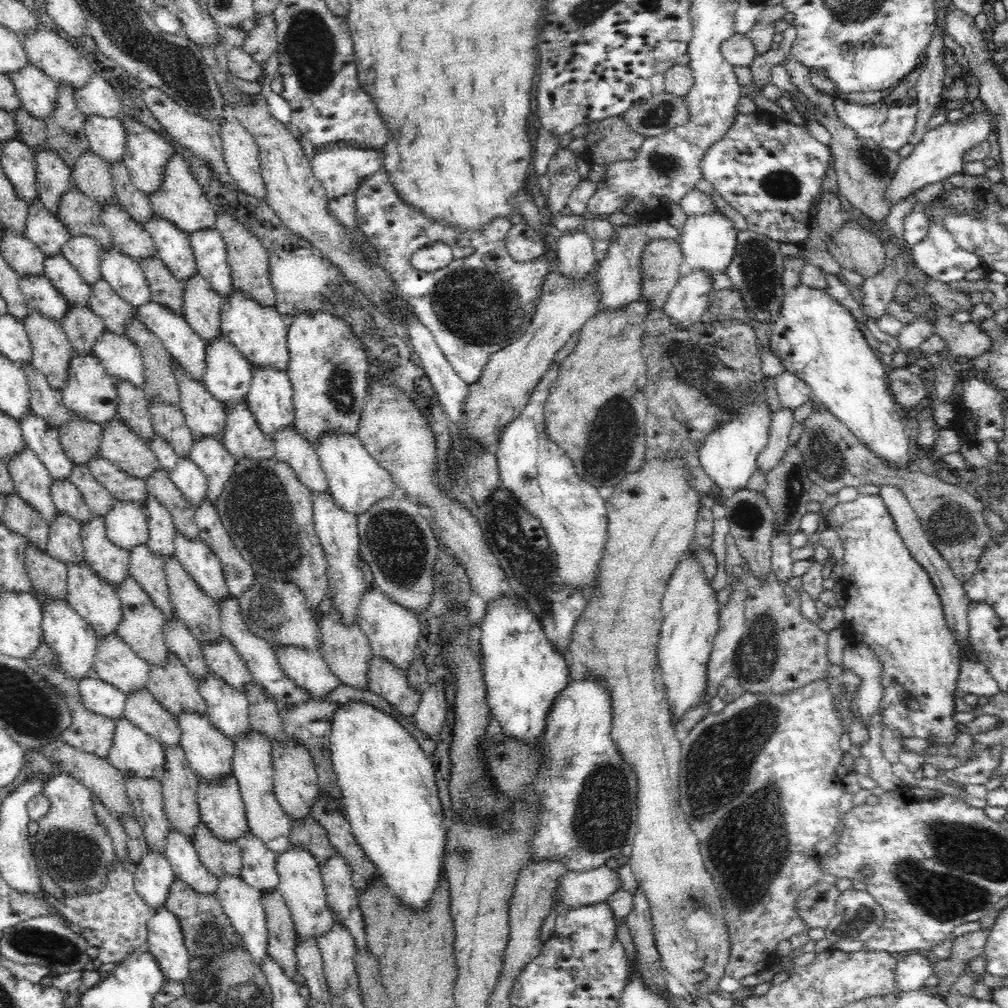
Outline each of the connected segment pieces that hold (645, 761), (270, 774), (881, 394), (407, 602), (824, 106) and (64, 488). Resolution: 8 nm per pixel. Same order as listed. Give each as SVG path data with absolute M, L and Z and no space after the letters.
M666 453L663 457L658 457L649 461L642 460L642 466L638 467L635 471L625 474L624 478L613 486L613 492L611 496L605 502L608 516L608 534L606 534L606 546L604 546L604 556L602 560L598 562L598 574L596 586L594 590L590 592L588 598L588 605L585 607L584 612L577 618L574 625L571 641L569 642L568 658L569 664L569 680L580 680L588 675L592 677L598 677L606 683L606 689L610 693L610 699L612 699L612 707L614 707L614 714L612 714L612 732L610 737L612 741L616 743L622 759L626 761L626 764L630 765L636 773L636 781L638 781L638 830L636 830L633 848L631 855L629 856L628 863L634 873L636 882L642 887L644 895L648 897L648 904L650 905L650 912L652 913L653 933L656 941L658 952L660 953L661 963L664 968L686 988L686 992L696 997L703 997L704 994L717 993L719 991L718 983L720 979L725 976L724 968L728 964L728 956L730 956L730 937L728 934L728 925L724 918L723 902L717 891L716 885L713 881L713 876L707 871L703 858L699 849L699 842L697 836L688 824L686 815L681 811L680 807L680 793L679 793L679 768L681 763L681 740L675 735L675 725L671 722L671 716L668 708L668 699L666 699L666 693L664 683L662 682L662 674L659 666L659 659L657 658L657 646L660 636L660 626L663 621L663 610L661 609L661 602L664 592L667 590L668 582L672 576L674 570L676 570L677 564L681 561L684 552L688 549L689 544L694 542L693 537L695 534L695 527L698 517L698 510L702 506L700 504L701 492L694 489L690 483L688 483L688 467L684 465L684 457L678 457L674 453Z
M248 729L248 732L238 737L234 742L232 755L232 770L238 786L240 787L241 799L245 806L247 823L252 834L266 843L270 851L279 855L290 844L290 829L292 820L279 804L273 787L274 767L271 755L270 737L266 733Z
M798 283L785 293L782 308L772 326L770 350L780 358L784 370L812 387L813 398L839 418L856 435L862 446L870 449L888 467L897 469L910 464L908 431L904 427L903 416L900 415L901 409L888 388L888 369L881 355L868 345L858 325L859 322L852 313L832 299L826 289L806 287Z
M397 493L377 500L357 518L360 557L372 571L376 587L400 606L424 612L434 595L434 565L438 560L439 539L416 503Z
M787 56L781 65L788 71L792 83L798 87L814 107L812 118L818 120L818 123L832 134L832 144L830 144L834 158L832 166L838 176L840 195L846 198L852 206L861 210L867 218L871 218L873 222L885 222L891 209L890 203L886 203L884 200L885 189L888 189L891 184L892 178L897 172L896 168L903 158L898 152L888 150L888 148L872 141L871 138L862 138L854 130L848 129L836 115L833 96L821 93L818 88L811 84L810 70L804 64Z
M69 480L54 482L50 485L50 494L58 512L66 513L84 526L91 517L89 506L80 494L78 487Z

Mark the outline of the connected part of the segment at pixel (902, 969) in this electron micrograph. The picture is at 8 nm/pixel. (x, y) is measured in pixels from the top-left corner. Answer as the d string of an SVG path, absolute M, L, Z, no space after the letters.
M919 952L904 954L897 961L895 985L898 992L912 992L923 988L924 981L933 974L933 968Z

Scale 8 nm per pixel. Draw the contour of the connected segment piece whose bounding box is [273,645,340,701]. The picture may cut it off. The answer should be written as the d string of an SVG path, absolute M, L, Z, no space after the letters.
M273 646L281 671L298 687L312 693L310 700L322 701L325 694L340 686L338 677L323 660L320 650L305 650L298 646Z

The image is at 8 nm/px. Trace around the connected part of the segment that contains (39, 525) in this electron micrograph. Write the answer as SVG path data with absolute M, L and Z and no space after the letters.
M10 493L5 496L5 509L1 522L5 526L34 543L37 548L45 551L48 546L49 524L40 513L18 496Z

